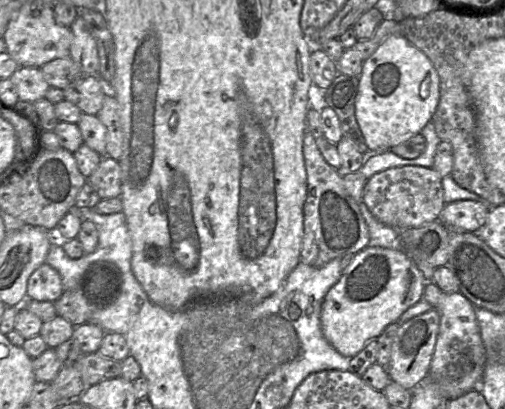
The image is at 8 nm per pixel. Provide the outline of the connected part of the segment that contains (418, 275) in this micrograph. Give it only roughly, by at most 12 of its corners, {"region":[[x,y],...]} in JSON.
{"region":[[367,246],[325,295],[326,340],[353,358],[424,296],[401,250]]}

